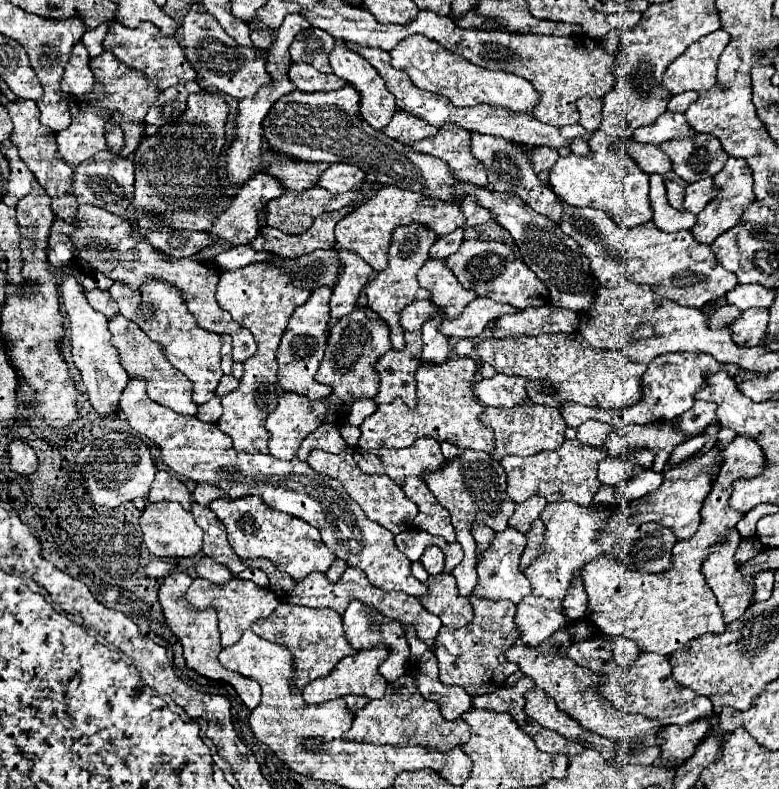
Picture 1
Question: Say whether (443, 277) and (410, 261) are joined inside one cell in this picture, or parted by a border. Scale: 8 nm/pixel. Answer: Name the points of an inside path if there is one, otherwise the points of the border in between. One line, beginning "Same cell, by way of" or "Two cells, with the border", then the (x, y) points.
Two cells, with the border (429, 259), (421, 266), (418, 273), (419, 284), (430, 294), (429, 299)

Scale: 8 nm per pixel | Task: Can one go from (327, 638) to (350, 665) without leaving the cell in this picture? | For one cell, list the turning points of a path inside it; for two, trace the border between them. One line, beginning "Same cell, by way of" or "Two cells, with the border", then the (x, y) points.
Two cells, with the border (301, 692), (313, 680), (328, 676), (345, 656), (352, 656), (357, 653), (357, 650)

